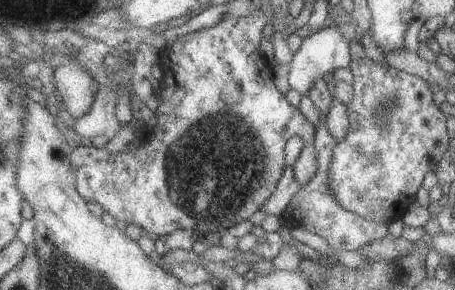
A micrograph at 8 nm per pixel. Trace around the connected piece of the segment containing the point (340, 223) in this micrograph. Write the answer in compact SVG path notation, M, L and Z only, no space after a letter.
M324 118L322 124L318 127L317 132L317 147L318 147L318 162L320 168L316 178L309 182L298 191L290 202L294 204L298 210L302 208L304 214L304 222L306 229L314 234L322 236L335 251L360 251L362 246L374 242L374 240L382 240L386 235L390 234L389 224L378 224L374 220L368 220L356 212L346 210L340 200L336 198L332 186L330 186L330 168L334 164L334 150L339 144L338 138L332 134L328 120Z

